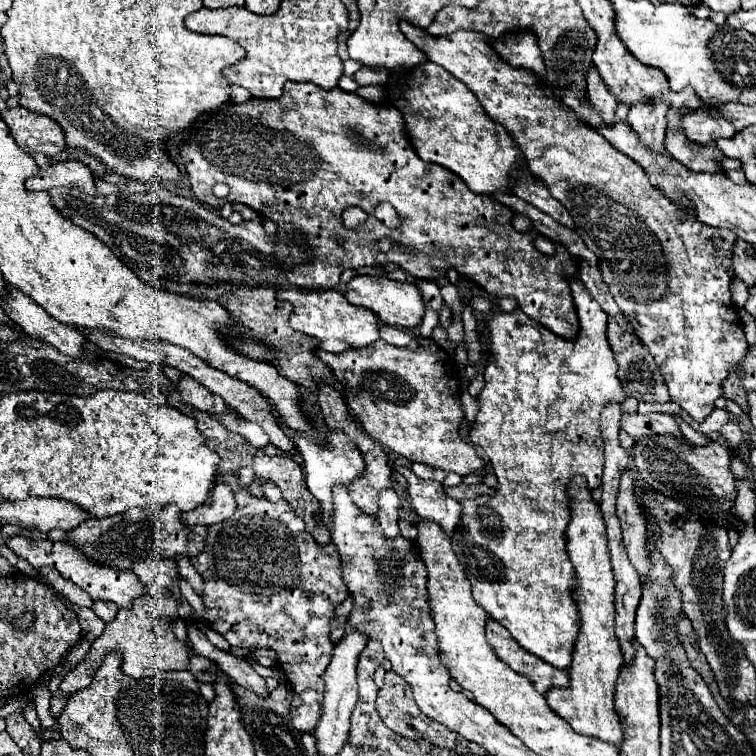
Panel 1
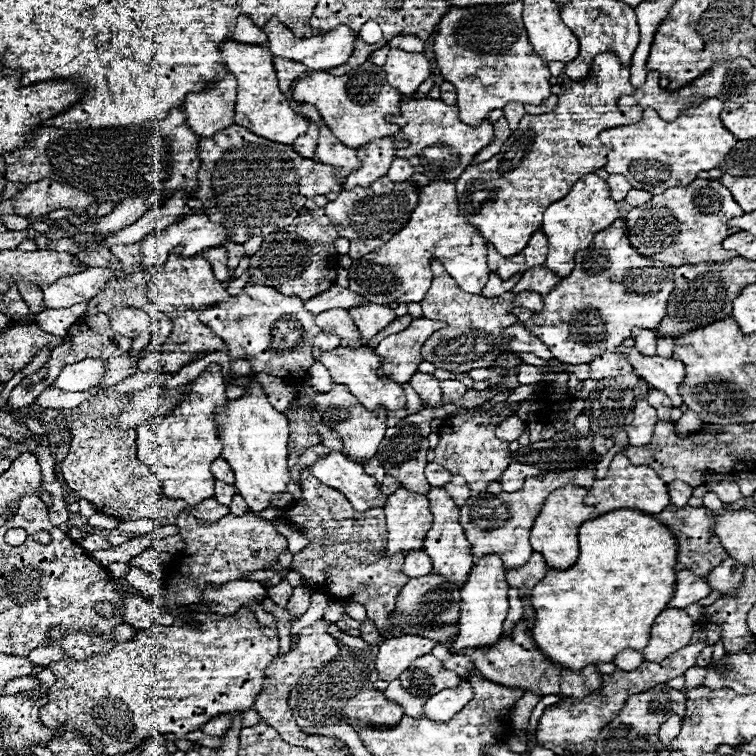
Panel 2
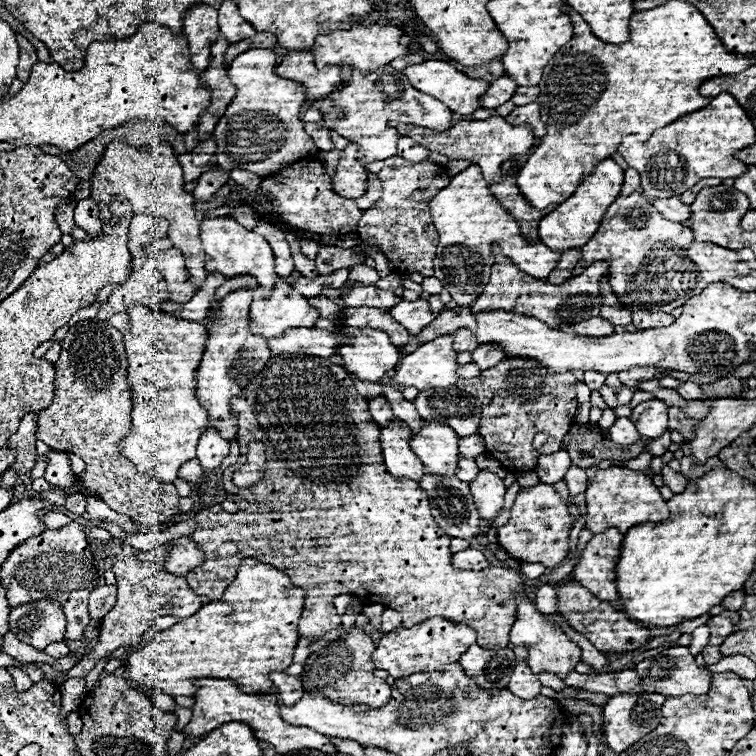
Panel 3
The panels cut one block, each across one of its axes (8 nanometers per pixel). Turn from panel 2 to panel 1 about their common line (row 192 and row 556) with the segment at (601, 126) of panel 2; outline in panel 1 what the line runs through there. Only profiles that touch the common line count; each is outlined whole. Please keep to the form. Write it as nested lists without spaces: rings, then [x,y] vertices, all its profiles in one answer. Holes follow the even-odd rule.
[[[572,278],[570,292],[574,296],[580,326],[574,340],[564,340],[552,334],[540,322],[528,318],[520,308],[486,318],[490,360],[484,368],[484,388],[476,396],[478,414],[470,424],[468,438],[488,456],[498,486],[492,496],[484,494],[462,502],[464,514],[460,526],[456,526],[452,534],[452,548],[472,584],[476,604],[510,630],[524,650],[566,672],[570,670],[572,650],[578,636],[578,608],[572,600],[574,570],[564,550],[564,532],[570,522],[568,482],[572,476],[582,474],[588,480],[590,490],[598,488],[604,466],[600,410],[610,400],[624,402],[626,398],[616,376],[618,364],[606,338],[608,318],[604,310],[578,278]]]

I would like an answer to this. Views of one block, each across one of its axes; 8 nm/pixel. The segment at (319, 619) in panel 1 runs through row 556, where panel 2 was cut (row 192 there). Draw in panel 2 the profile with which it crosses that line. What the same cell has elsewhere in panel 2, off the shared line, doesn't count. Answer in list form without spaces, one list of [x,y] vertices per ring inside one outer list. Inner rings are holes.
[[[236,124],[216,134],[216,138],[200,138],[198,158],[200,184],[194,198],[202,202],[212,222],[222,224],[230,232],[236,244],[290,226],[312,196],[326,196],[332,202],[342,192],[342,182],[336,178],[334,166],[300,158],[292,146],[278,146]]]

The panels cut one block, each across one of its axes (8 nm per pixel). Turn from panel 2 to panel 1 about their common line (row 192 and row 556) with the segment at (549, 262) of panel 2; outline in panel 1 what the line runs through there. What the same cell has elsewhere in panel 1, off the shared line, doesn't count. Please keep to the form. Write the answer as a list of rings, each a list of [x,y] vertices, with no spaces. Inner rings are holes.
[[[574,476],[568,488],[572,518],[564,532],[566,552],[576,572],[574,602],[580,616],[580,634],[574,644],[570,682],[566,688],[552,688],[546,692],[546,702],[560,718],[564,718],[576,732],[584,736],[596,736],[604,742],[620,748],[622,726],[614,710],[614,686],[622,666],[622,652],[618,638],[614,634],[614,606],[612,606],[612,566],[608,554],[608,538],[604,534],[604,518],[600,514],[598,502],[592,498],[582,476]]]

